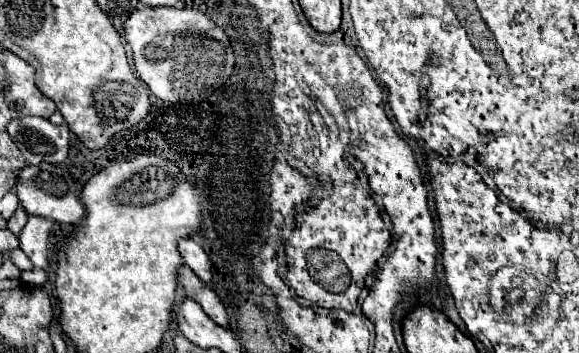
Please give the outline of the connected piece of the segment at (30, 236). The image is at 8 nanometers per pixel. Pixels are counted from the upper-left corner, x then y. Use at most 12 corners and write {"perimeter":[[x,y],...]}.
{"perimeter":[[29,216],[19,248],[35,268],[47,266],[53,222]]}

